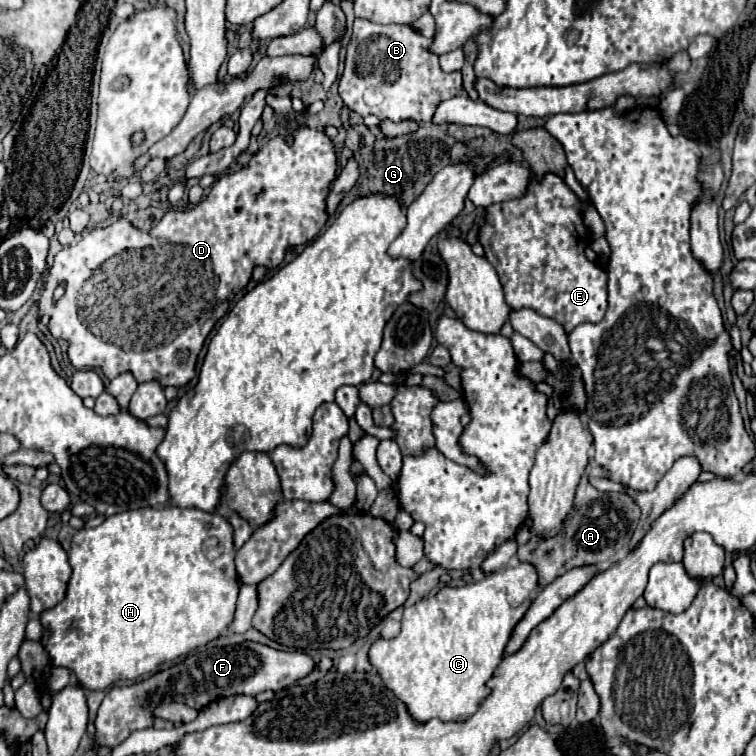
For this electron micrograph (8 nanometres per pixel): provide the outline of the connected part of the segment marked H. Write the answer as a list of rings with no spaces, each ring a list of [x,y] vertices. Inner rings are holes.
[[[166,505],[162,509],[136,509],[136,511],[124,511],[112,517],[106,517],[102,525],[94,529],[80,529],[72,539],[72,549],[68,557],[72,559],[72,577],[68,581],[68,589],[64,599],[52,607],[40,613],[40,623],[44,627],[42,645],[48,651],[54,667],[68,667],[74,679],[82,689],[108,689],[112,683],[122,679],[136,679],[144,673],[152,673],[158,665],[166,661],[174,661],[182,655],[188,655],[192,649],[202,647],[210,641],[214,641],[230,623],[234,617],[234,605],[240,591],[240,585],[236,581],[236,569],[234,569],[234,545],[232,545],[232,527],[228,521],[218,513],[204,513],[202,509],[180,509]]]

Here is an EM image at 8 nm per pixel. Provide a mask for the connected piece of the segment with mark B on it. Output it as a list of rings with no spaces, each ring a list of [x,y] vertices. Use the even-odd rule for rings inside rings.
[[[356,21],[354,35],[348,43],[346,69],[340,77],[338,91],[344,105],[350,111],[366,115],[376,115],[378,119],[392,119],[394,123],[404,119],[414,121],[432,121],[436,107],[456,97],[462,89],[462,73],[444,73],[438,65],[438,57],[428,53],[432,39],[422,37],[410,25],[390,23],[376,25],[372,21]],[[364,41],[364,59],[358,59],[358,45]]]

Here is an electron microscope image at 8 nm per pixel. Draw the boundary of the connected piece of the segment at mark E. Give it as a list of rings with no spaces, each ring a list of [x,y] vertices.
[[[548,173],[542,183],[532,179],[526,195],[516,201],[504,201],[490,205],[486,209],[486,223],[494,227],[494,237],[490,241],[490,251],[486,257],[492,261],[506,303],[512,309],[530,307],[536,313],[558,321],[566,333],[572,333],[580,323],[598,323],[604,319],[608,307],[608,275],[604,267],[586,259],[584,249],[592,243],[592,233],[582,221],[584,203],[570,191],[564,179],[554,173]]]

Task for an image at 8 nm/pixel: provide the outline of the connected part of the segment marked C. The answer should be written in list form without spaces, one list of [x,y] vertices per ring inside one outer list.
[[[520,563],[506,571],[494,571],[478,583],[462,587],[444,587],[432,597],[424,597],[404,609],[402,631],[394,639],[378,639],[368,651],[370,665],[378,671],[386,687],[406,705],[412,719],[426,723],[430,719],[456,721],[470,717],[480,701],[488,697],[486,681],[504,657],[504,645],[516,623],[524,617],[530,605],[530,593],[536,589],[536,569],[530,563]]]

